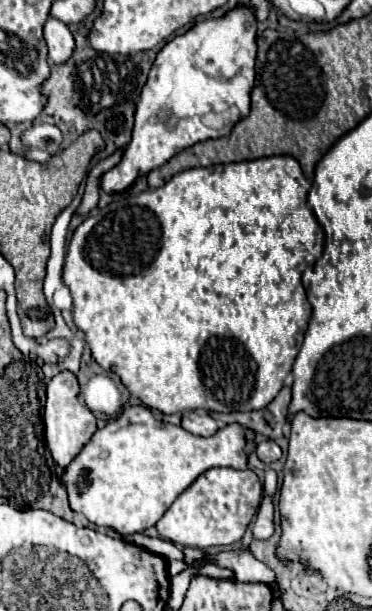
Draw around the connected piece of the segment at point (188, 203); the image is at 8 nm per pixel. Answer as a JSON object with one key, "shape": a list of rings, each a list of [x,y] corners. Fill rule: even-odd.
{"shape":[[[269,156],[247,162],[189,168],[175,174],[165,186],[141,194],[107,194],[101,190],[99,206],[75,228],[69,240],[63,268],[63,282],[69,286],[73,296],[73,318],[77,328],[85,332],[85,340],[91,346],[93,358],[103,368],[113,370],[129,388],[129,392],[137,396],[145,406],[163,414],[195,408],[209,412],[247,412],[265,408],[265,404],[269,404],[269,400],[273,400],[273,396],[277,396],[277,392],[283,388],[283,380],[291,372],[295,356],[303,344],[309,318],[313,314],[301,284],[301,274],[305,264],[321,258],[325,232],[307,204],[309,188],[311,184],[303,176],[301,166],[293,156]]]}

